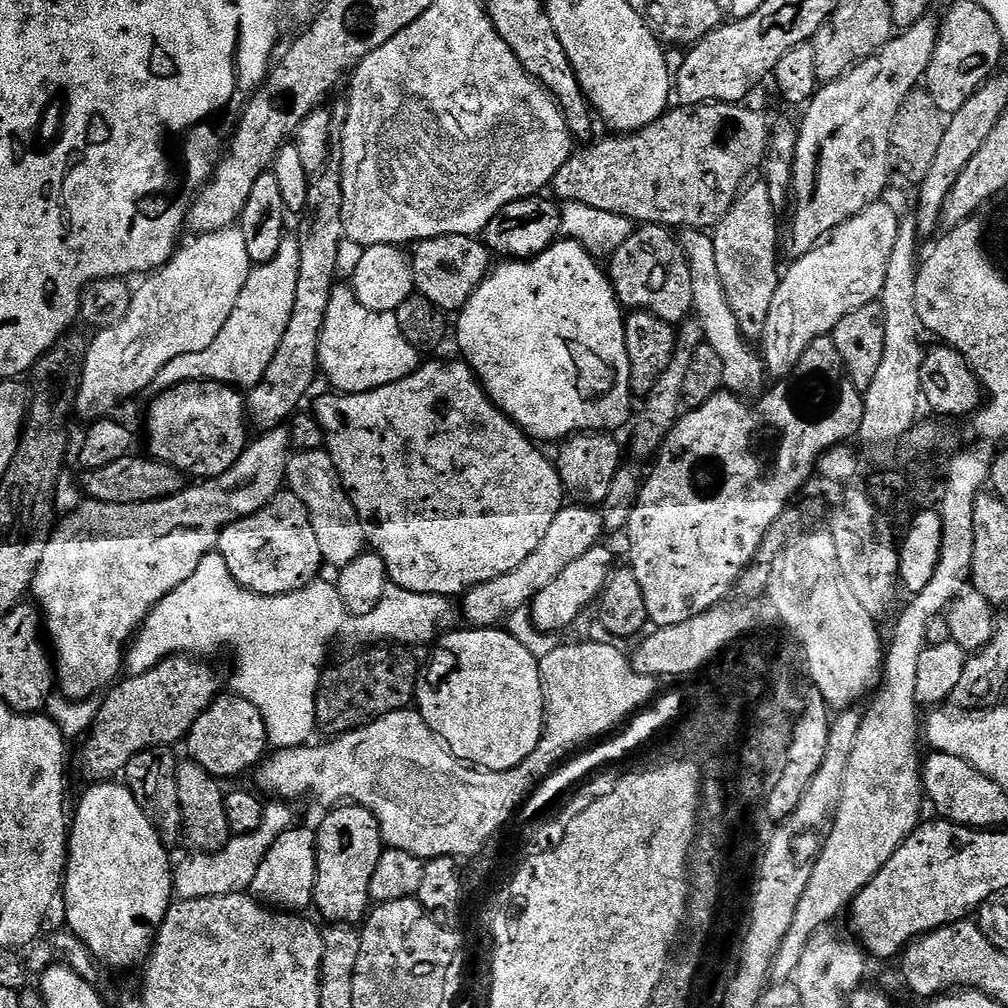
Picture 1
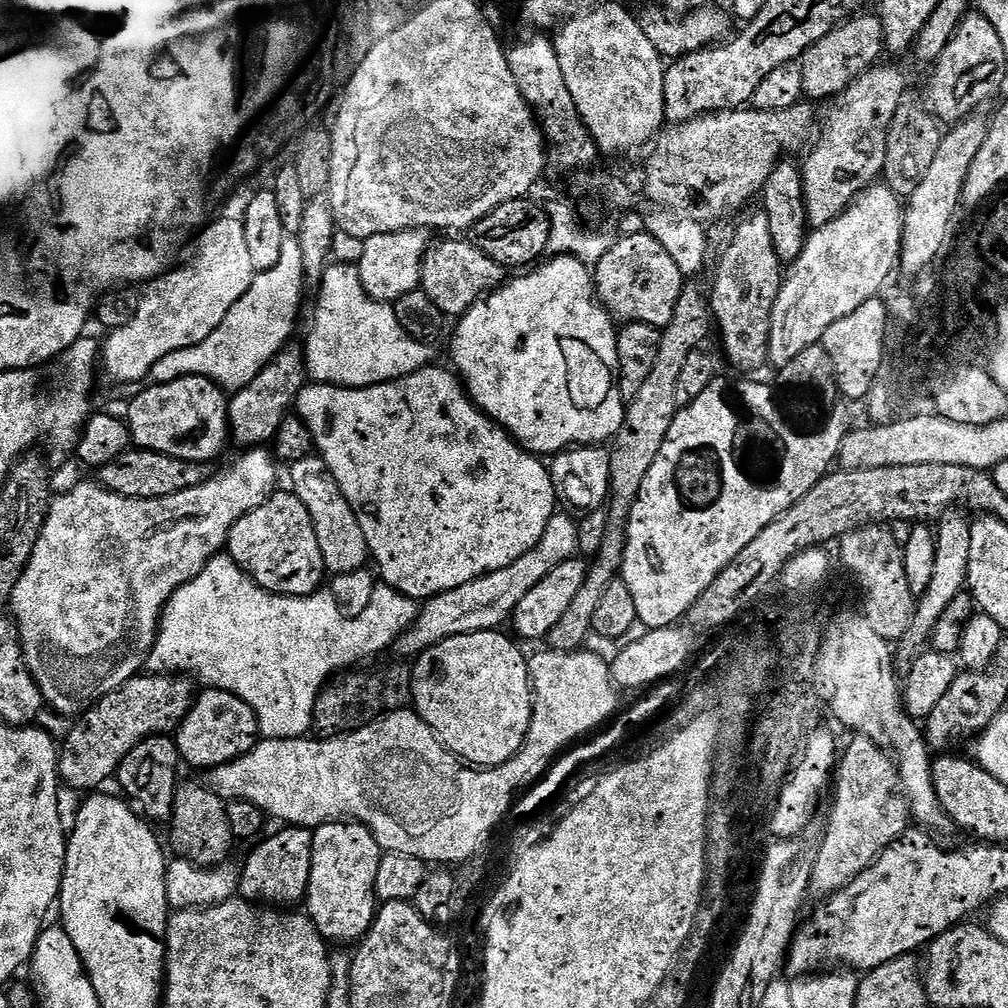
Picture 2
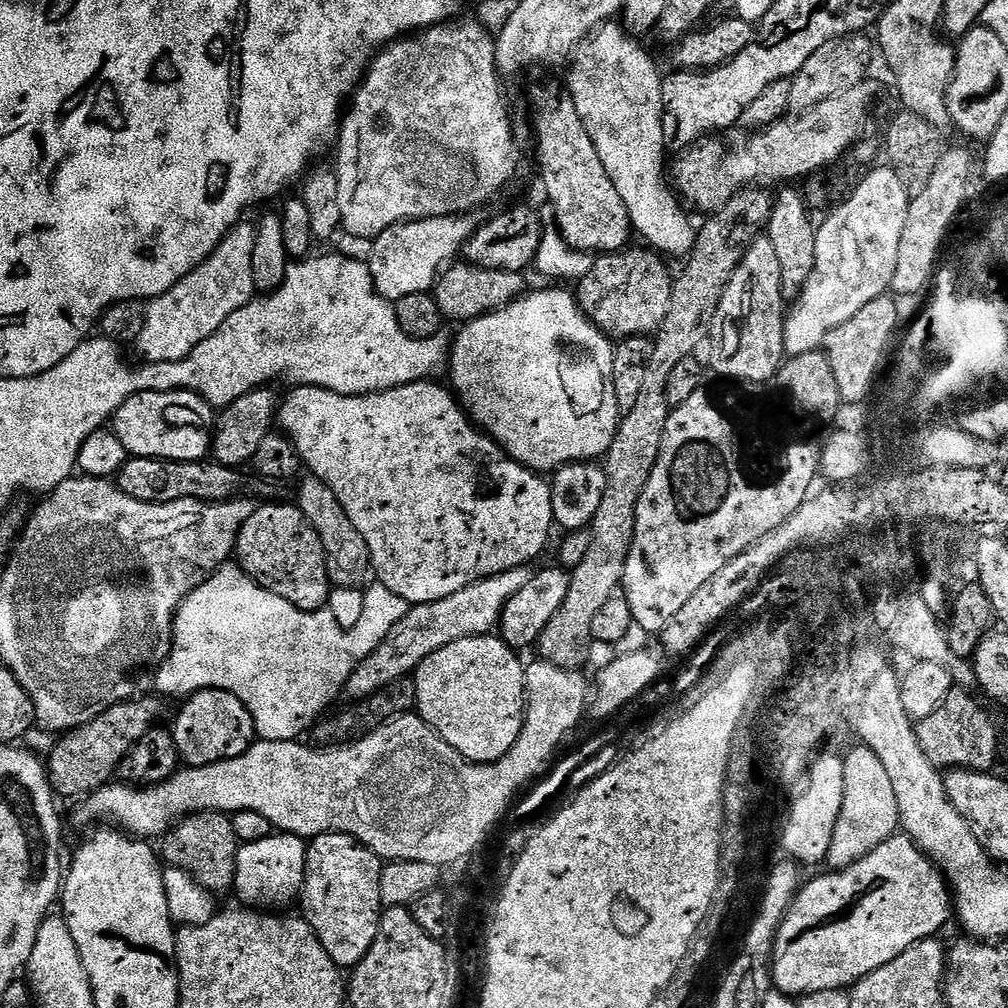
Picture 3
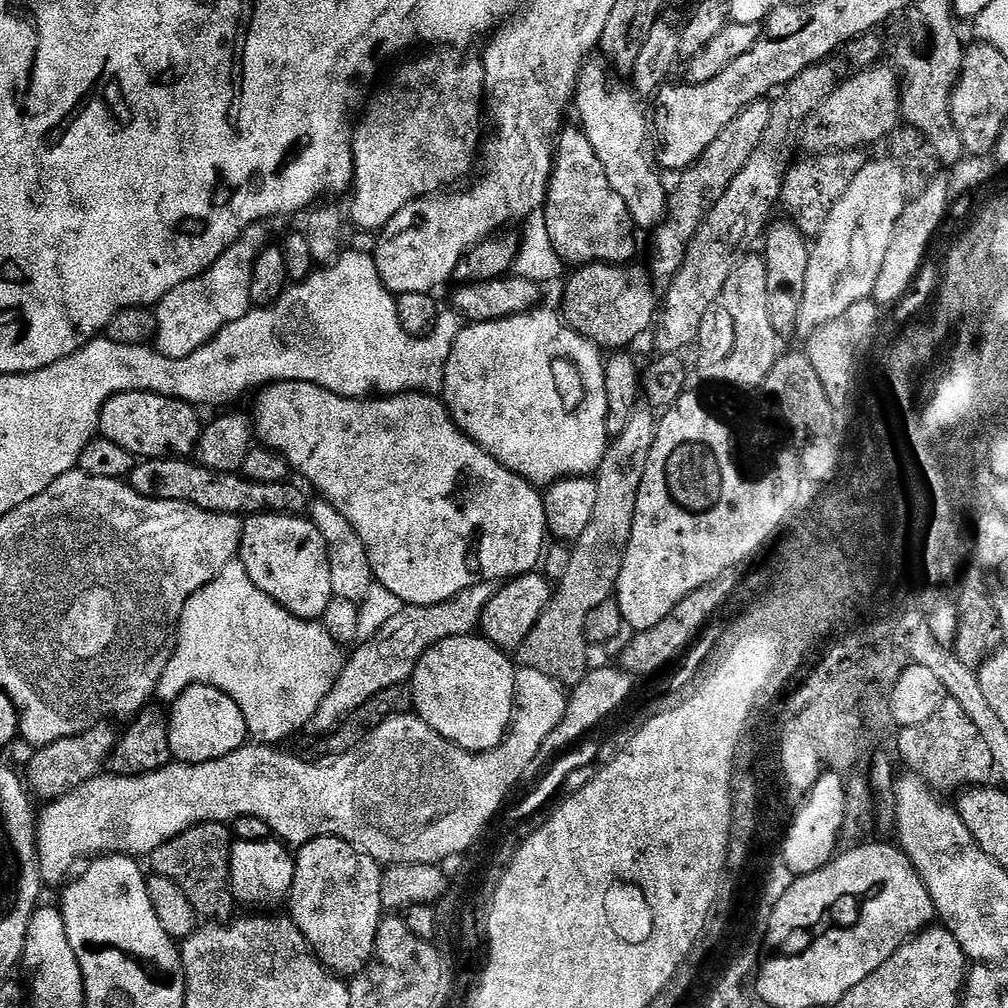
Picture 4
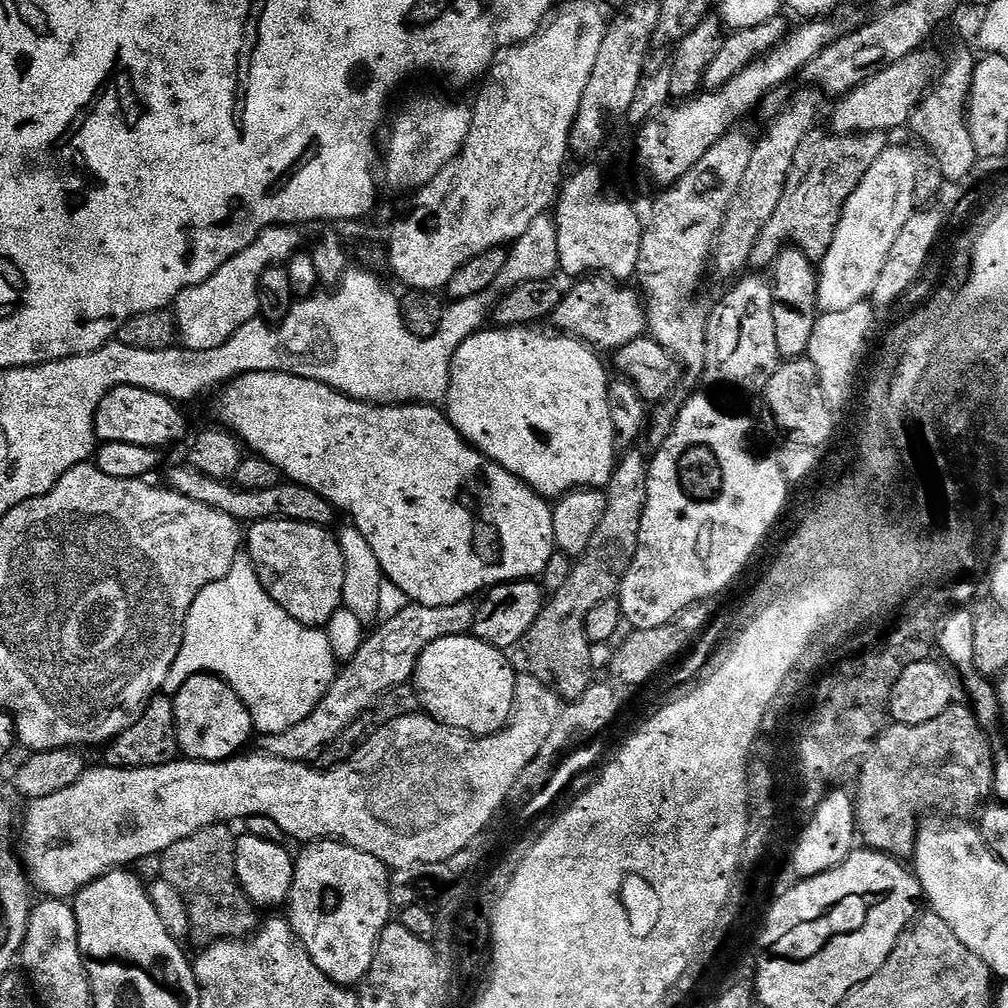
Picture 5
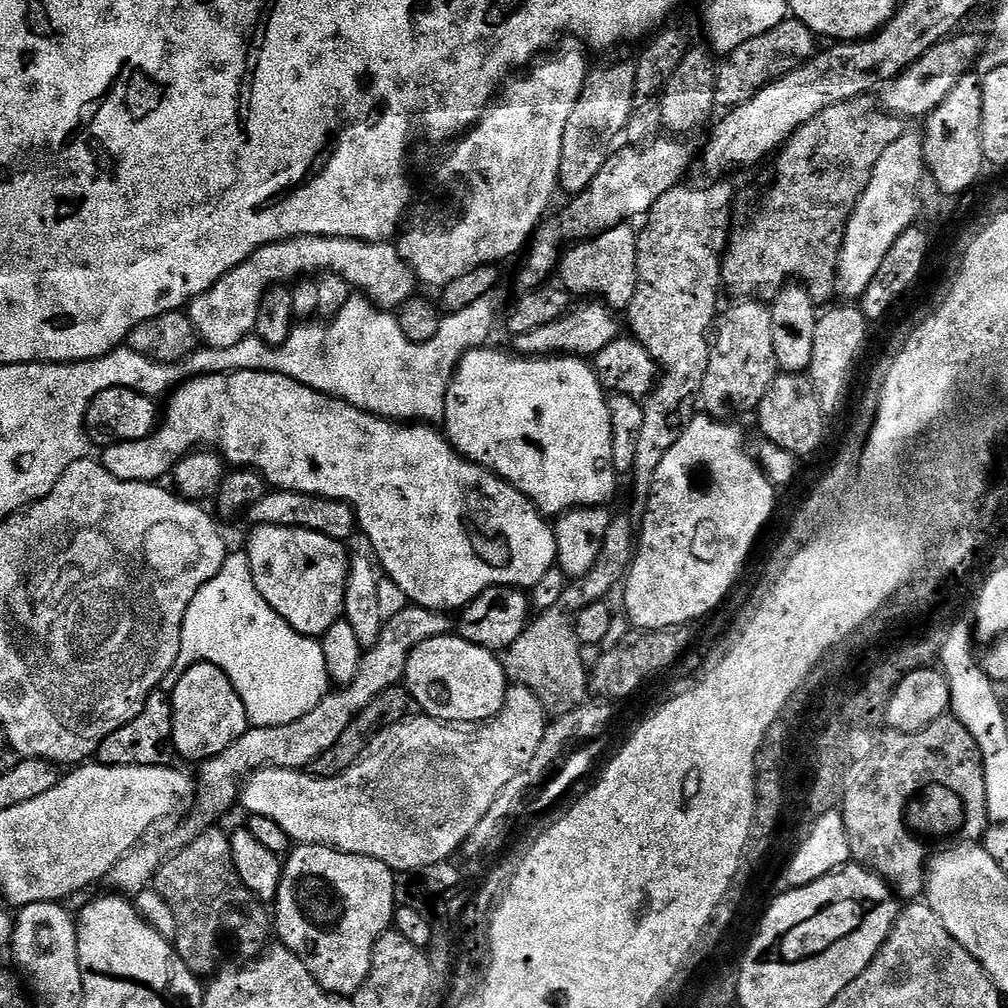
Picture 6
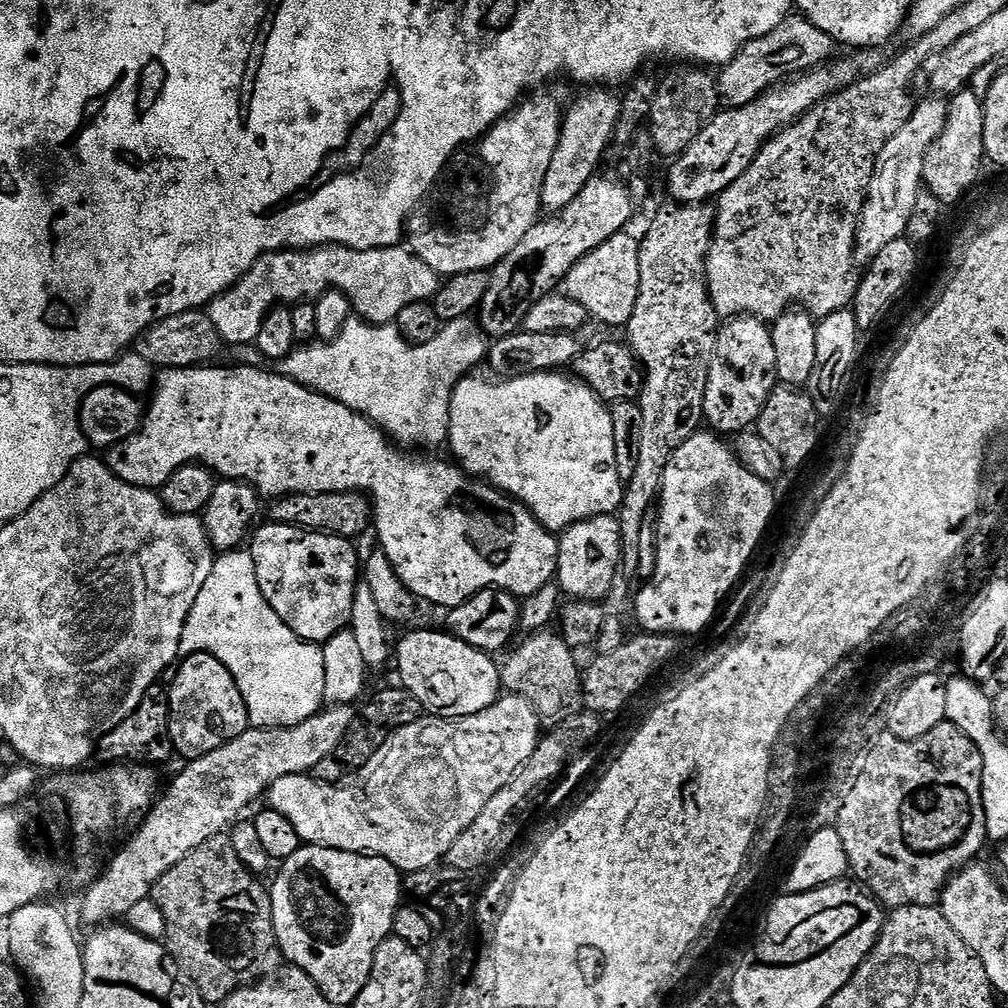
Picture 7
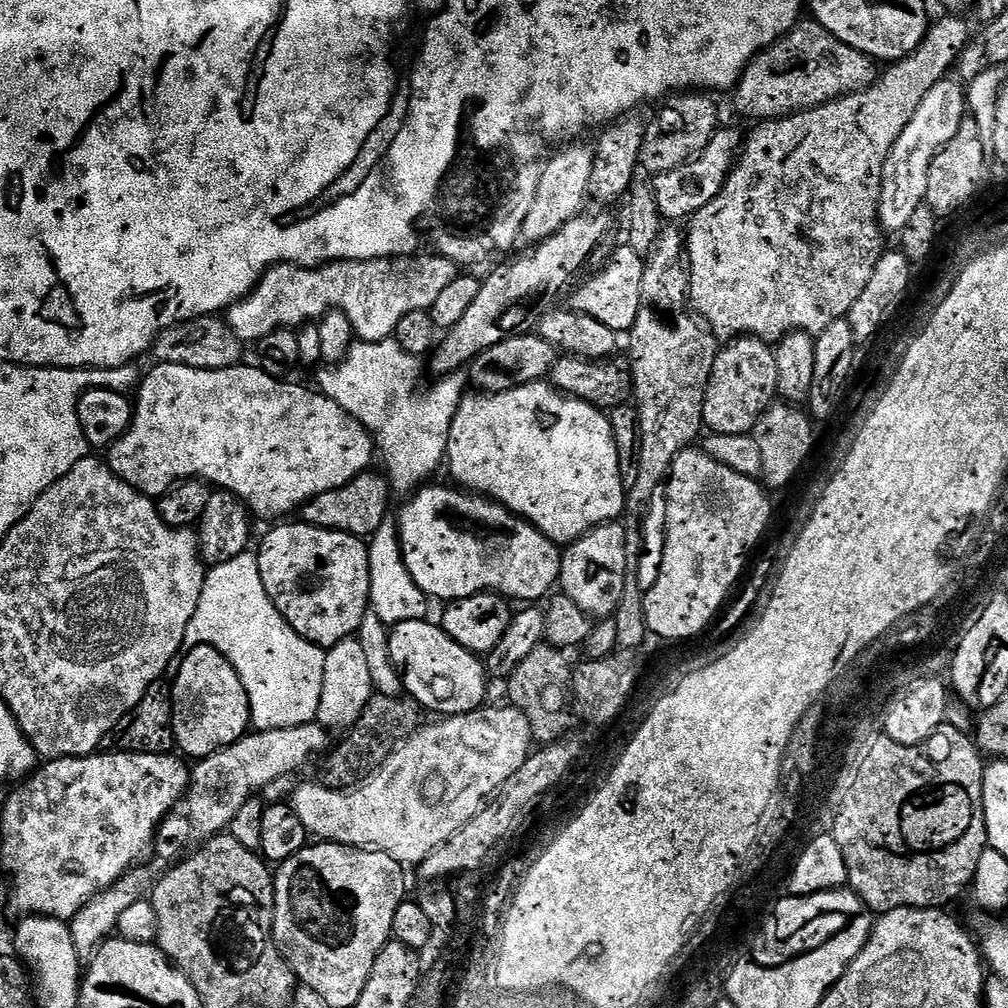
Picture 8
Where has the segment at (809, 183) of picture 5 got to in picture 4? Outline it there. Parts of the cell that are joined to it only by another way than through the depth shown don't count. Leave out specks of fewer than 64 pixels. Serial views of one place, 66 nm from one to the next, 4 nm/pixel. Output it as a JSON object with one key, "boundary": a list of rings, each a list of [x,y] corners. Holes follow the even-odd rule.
{"boundary":[[[855,149],[846,152],[819,153],[804,158],[808,160],[800,163],[797,161],[789,167],[784,178],[781,203],[794,215],[791,217],[794,217],[795,223],[805,236],[815,238],[820,235],[826,218],[830,216],[830,211],[838,204],[842,195],[846,194],[858,171],[864,168],[866,163],[864,154],[863,151]]]}

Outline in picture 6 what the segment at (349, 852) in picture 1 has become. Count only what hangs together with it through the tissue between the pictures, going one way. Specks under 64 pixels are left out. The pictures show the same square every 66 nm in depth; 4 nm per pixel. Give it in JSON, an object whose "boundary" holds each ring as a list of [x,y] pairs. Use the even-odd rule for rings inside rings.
{"boundary":[[[325,844],[293,847],[283,861],[278,894],[274,901],[274,932],[280,935],[279,943],[302,958],[306,970],[310,970],[316,981],[333,996],[355,997],[370,974],[376,939],[393,927],[398,907],[396,878],[397,873],[374,858],[340,852]]]}

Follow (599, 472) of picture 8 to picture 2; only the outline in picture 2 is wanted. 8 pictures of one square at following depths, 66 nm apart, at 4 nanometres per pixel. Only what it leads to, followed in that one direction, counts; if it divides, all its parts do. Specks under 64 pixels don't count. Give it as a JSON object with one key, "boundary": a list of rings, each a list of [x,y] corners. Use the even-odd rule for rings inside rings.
{"boundary":[[[556,254],[553,257],[549,264],[541,263],[531,270],[517,275],[520,276],[517,280],[509,279],[495,292],[490,292],[483,300],[479,300],[465,316],[459,317],[457,324],[460,325],[457,326],[456,333],[452,336],[452,360],[456,363],[454,368],[468,395],[472,397],[472,403],[480,411],[485,412],[491,420],[495,420],[525,452],[533,453],[540,458],[551,458],[558,452],[566,452],[577,446],[607,445],[618,434],[624,421],[626,407],[626,401],[620,394],[620,359],[616,341],[618,328],[608,311],[600,305],[600,301],[596,298],[593,273],[590,271],[589,265],[581,263],[575,257],[566,254]]]}

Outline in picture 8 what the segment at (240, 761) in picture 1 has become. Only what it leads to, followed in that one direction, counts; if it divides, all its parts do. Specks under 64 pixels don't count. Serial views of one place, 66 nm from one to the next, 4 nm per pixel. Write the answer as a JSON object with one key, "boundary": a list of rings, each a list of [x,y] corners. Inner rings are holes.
{"boundary":[[[205,644],[187,649],[179,664],[175,669],[176,681],[170,684],[175,747],[181,748],[179,751],[185,757],[203,758],[241,740],[249,731],[252,711],[246,686],[242,686],[234,666],[214,646]]]}

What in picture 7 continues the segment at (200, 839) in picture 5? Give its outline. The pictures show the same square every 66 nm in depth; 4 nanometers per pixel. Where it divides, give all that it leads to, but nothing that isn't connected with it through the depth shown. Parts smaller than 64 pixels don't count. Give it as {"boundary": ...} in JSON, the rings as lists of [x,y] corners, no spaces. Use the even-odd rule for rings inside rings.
{"boundary":[[[221,834],[202,842],[198,850],[190,850],[190,854],[186,854],[178,866],[166,870],[154,886],[150,898],[166,918],[168,955],[190,977],[209,1005],[219,1006],[239,988],[275,977],[281,971],[282,957],[272,921],[272,894],[260,880],[263,879],[238,858],[231,835]]]}

